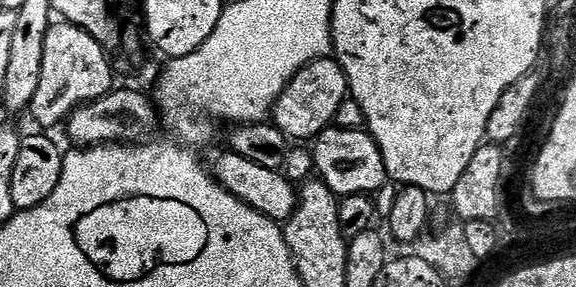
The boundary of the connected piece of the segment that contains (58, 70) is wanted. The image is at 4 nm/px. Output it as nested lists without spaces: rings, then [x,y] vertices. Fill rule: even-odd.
[[[69,23],[51,24],[44,41],[43,55],[44,63],[40,67],[40,84],[36,86],[36,95],[32,95],[32,103],[28,110],[29,116],[34,116],[35,123],[46,128],[43,130],[50,131],[53,125],[61,126],[75,109],[88,105],[91,101],[99,101],[115,88],[116,72],[107,50],[102,49],[100,43],[96,43],[96,39],[92,39],[92,35],[88,35],[88,31],[80,27]]]

